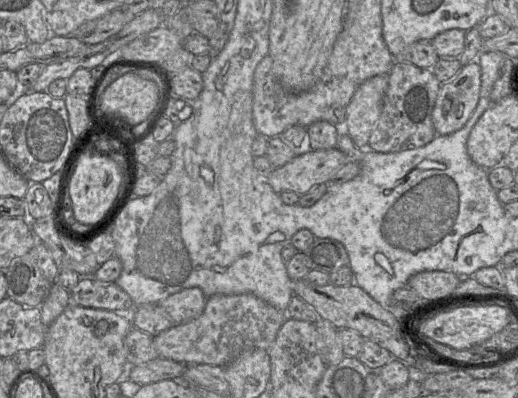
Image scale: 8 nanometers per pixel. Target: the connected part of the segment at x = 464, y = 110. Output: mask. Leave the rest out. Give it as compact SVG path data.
M477 59L441 85L432 110L437 135L449 135L465 126L478 105L480 90L481 68Z

